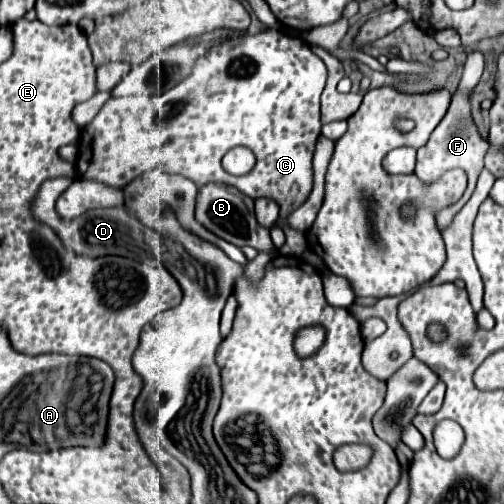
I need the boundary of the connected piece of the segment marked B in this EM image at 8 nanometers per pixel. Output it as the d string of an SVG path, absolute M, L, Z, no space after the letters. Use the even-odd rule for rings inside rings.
M212 183L212 185L202 185L198 189L198 197L196 197L196 221L200 221L208 231L212 231L214 235L226 239L228 243L236 245L236 247L244 247L250 245L256 251L266 251L272 253L274 245L270 239L270 231L262 229L254 217L252 211L246 209L244 203L244 195L224 183ZM200 205L200 209L198 209Z

